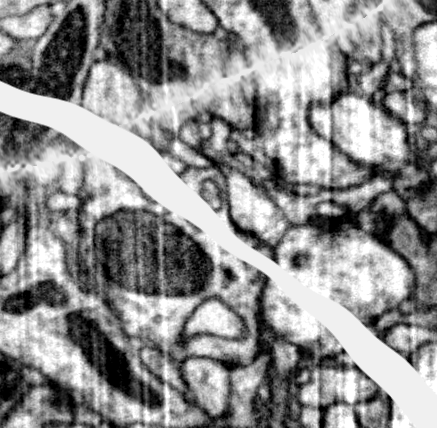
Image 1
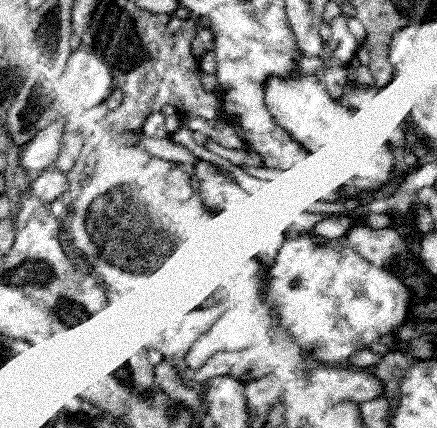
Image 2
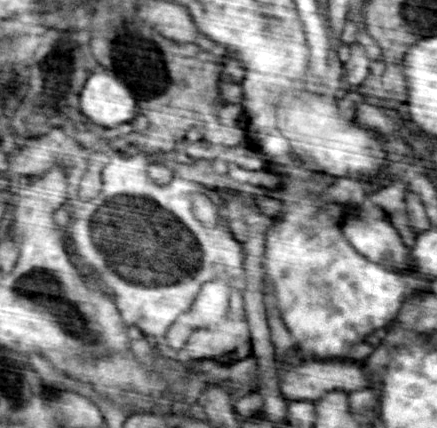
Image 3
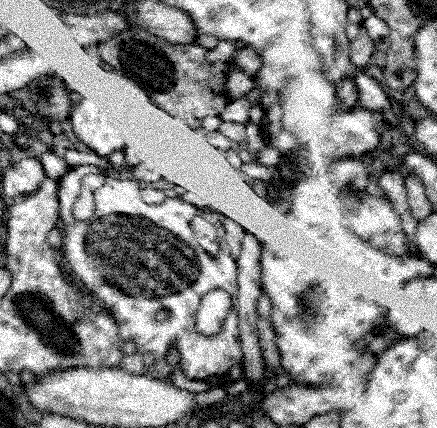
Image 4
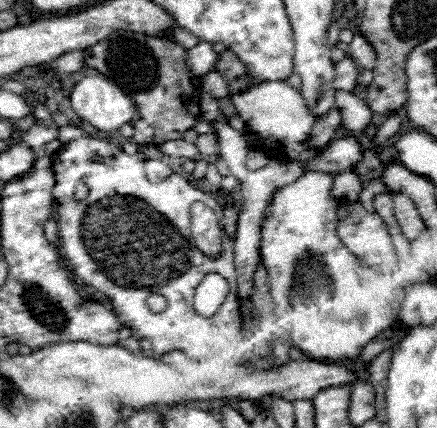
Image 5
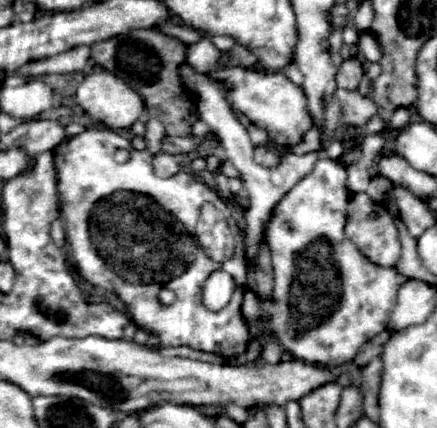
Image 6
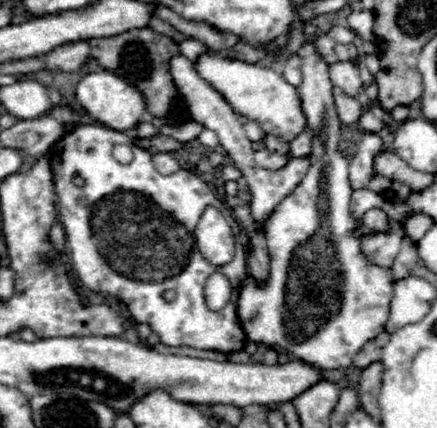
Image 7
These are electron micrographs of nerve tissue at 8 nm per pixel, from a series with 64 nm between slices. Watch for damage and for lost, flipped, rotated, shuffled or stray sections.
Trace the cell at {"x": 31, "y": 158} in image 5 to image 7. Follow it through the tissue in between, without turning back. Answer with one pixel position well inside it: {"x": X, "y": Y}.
{"x": 0, "y": 164}

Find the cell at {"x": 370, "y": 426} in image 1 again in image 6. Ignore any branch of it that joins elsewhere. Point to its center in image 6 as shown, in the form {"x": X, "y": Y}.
{"x": 352, "y": 403}

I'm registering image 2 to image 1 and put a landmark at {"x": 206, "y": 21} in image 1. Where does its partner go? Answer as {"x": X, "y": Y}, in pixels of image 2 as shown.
{"x": 173, "y": 4}

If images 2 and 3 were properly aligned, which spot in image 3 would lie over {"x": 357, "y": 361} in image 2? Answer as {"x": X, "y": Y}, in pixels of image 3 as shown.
{"x": 350, "y": 352}

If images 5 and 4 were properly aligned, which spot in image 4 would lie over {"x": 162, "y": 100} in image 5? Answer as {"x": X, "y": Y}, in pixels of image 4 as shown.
{"x": 180, "y": 94}

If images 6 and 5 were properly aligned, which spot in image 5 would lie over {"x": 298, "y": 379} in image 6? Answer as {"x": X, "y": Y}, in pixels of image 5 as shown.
{"x": 305, "y": 376}

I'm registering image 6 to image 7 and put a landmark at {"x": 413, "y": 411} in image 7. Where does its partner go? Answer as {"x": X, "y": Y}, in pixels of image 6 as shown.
{"x": 413, "y": 411}

